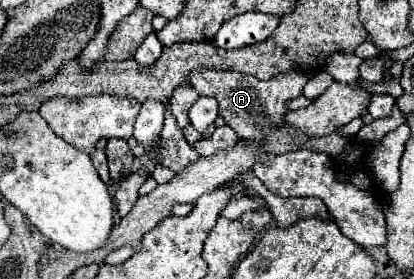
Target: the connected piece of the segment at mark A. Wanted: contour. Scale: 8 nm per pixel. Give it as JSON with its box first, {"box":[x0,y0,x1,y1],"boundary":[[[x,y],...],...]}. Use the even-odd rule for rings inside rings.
{"box":[189,71,309,139],"boundary":[[[197,71],[191,73],[189,81],[197,91],[197,95],[207,95],[217,99],[219,115],[239,135],[239,139],[251,139],[251,137],[263,139],[265,135],[285,127],[283,117],[287,113],[287,103],[303,93],[303,85],[309,81],[309,77],[305,73],[303,75],[279,73],[267,81],[261,81],[253,75],[245,75],[237,71]]]}

